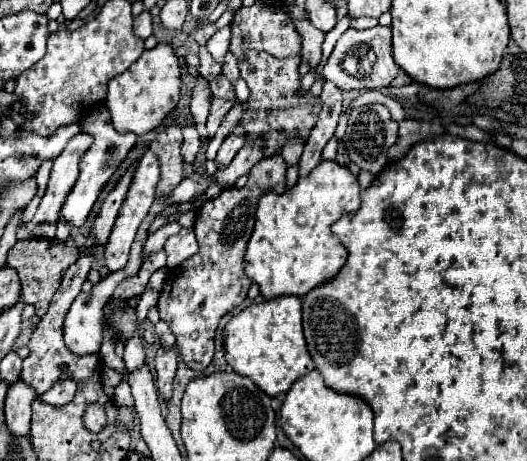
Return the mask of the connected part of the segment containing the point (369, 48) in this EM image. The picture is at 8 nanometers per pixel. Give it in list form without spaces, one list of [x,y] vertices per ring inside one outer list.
[[[376,25],[372,29],[356,31],[348,29],[336,43],[332,55],[322,67],[322,77],[334,83],[338,89],[384,89],[398,73],[398,65],[392,57],[392,33],[390,27]]]

